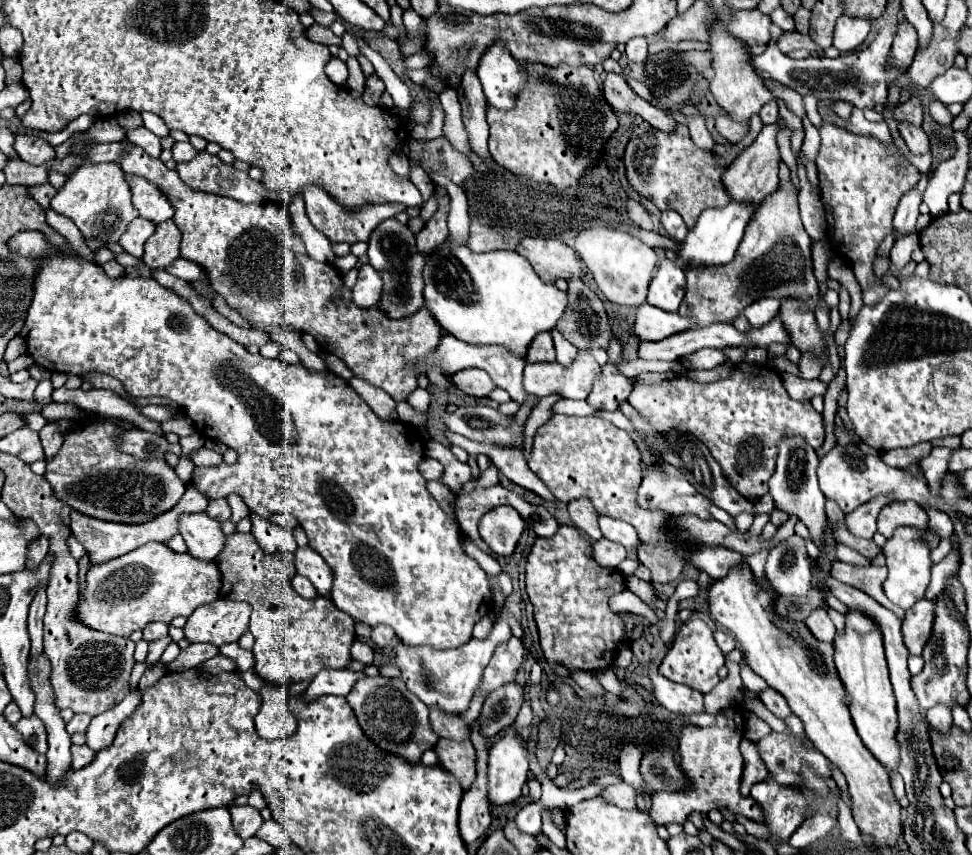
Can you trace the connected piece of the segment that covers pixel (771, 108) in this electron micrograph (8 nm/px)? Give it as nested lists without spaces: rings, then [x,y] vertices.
[[[775,100],[767,102],[767,104],[761,108],[759,116],[761,116],[763,124],[773,124],[773,120],[777,120],[777,118],[779,118],[779,114],[777,114],[777,102],[775,102]]]

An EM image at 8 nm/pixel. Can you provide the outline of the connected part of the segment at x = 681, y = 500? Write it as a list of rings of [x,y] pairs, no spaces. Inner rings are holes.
[[[651,468],[641,486],[637,496],[639,506],[649,510],[663,510],[673,516],[681,514],[695,514],[701,520],[711,520],[709,508],[713,506],[711,498],[697,492],[683,476],[669,476],[659,468]]]

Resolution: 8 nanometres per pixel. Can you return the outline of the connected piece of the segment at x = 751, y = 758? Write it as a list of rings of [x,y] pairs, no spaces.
[[[747,738],[741,740],[741,754],[745,758],[745,768],[743,768],[743,778],[741,778],[741,794],[749,796],[749,790],[753,784],[763,782],[767,778],[767,768],[763,760],[759,758],[757,746],[749,742]]]

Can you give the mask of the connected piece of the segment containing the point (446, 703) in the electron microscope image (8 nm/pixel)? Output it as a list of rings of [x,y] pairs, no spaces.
[[[505,606],[501,610],[499,620],[493,624],[491,636],[487,636],[487,640],[469,640],[467,644],[453,648],[453,650],[431,650],[427,646],[405,646],[399,644],[395,648],[395,666],[401,670],[401,678],[407,684],[407,688],[419,698],[423,700],[427,706],[435,706],[439,710],[445,712],[453,712],[453,714],[461,714],[463,710],[467,710],[473,692],[483,676],[485,666],[489,664],[495,648],[499,644],[505,644],[513,634],[511,634],[511,624],[509,624],[509,608]]]

